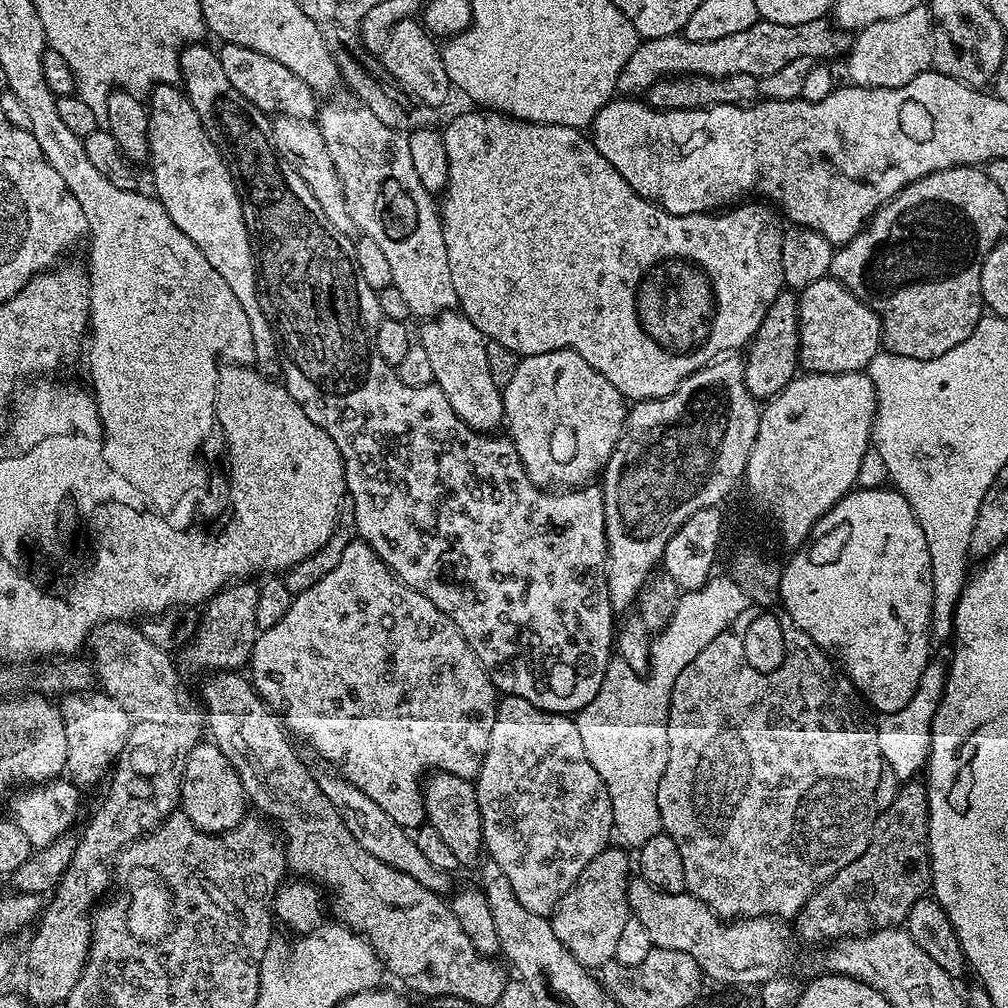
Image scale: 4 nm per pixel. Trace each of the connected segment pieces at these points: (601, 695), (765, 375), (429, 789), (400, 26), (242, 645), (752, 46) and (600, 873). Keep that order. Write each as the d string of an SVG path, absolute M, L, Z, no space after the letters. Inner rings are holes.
M720 574L713 575L698 590L693 592L685 592L681 595L678 602L678 610L674 610L674 618L670 618L670 622L666 625L654 640L654 676L656 672L656 680L648 676L639 676L634 674L634 670L630 670L630 666L626 666L626 662L622 662L618 658L608 661L606 666L606 674L602 678L602 684L598 690L598 694L589 702L586 707L581 708L575 713L574 719L578 726L578 734L582 737L582 746L586 750L586 758L590 758L590 766L594 766L594 770L598 770L598 774L602 778L602 782L606 786L606 790L610 794L610 802L612 803L612 822L614 832L617 837L621 836L625 840L625 845L633 844L633 849L639 848L646 842L650 842L650 838L654 838L662 831L660 826L660 815L658 814L658 782L662 782L662 774L666 774L666 762L670 754L670 742L668 741L668 707L670 706L670 698L672 697L672 687L678 678L678 674L682 674L682 670L686 670L686 666L690 666L690 662L694 662L694 658L698 658L698 654L702 654L702 650L706 650L706 646L710 646L710 642L714 638L718 638L718 634L722 634L722 630L726 630L734 622L734 618L738 618L738 614L742 614L750 606L748 595L742 590L742 586L738 586L736 580L731 575Z
M781 290L778 298L770 302L770 310L766 310L766 318L762 318L762 326L753 334L747 345L744 360L744 381L746 390L755 396L757 401L767 402L780 393L797 375L800 363L800 319L797 293Z
M433 771L422 788L426 822L438 830L446 846L458 858L460 868L475 869L481 863L485 851L482 814L478 810L478 794L472 780L454 774ZM481 852L481 856L480 856Z
M405 19L394 26L382 55L382 63L392 79L421 105L439 109L440 104L447 102L448 95L453 95L454 89L446 74L441 45L419 19Z
M233 582L217 592L199 613L200 624L186 649L189 666L203 674L243 669L243 664L245 667L251 661L252 647L256 645L256 611L259 608L260 592L252 582Z
M828 18L801 19L794 25L778 25L759 19L754 26L750 26L750 30L738 30L738 34L726 34L726 38L714 38L714 42L690 42L682 34L653 40L641 39L626 66L622 66L616 87L624 94L644 94L661 78L673 76L723 78L750 74L759 78L782 70L782 66L794 62L794 58L832 62L835 56L843 57L847 53L852 41L853 37L845 29L834 26Z
M609 846L602 854L598 854L582 870L576 885L560 899L550 916L554 934L558 934L558 942L562 942L562 946L574 954L577 962L589 970L599 969L615 957L622 926L626 926L630 919L628 884L632 872L624 852L626 850L620 848Z

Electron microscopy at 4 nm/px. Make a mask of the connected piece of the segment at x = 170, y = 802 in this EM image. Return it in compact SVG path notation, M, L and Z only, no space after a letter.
M154 722L133 723L128 741L111 769L108 793L97 806L84 833L79 833L74 858L70 858L62 882L58 882L55 892L51 893L49 900L52 901L49 904L47 901L35 925L36 933L28 944L26 996L33 1005L63 1005L70 990L74 990L92 945L90 913L105 899L108 884L110 888L110 861L177 811L189 747L190 739L179 727Z

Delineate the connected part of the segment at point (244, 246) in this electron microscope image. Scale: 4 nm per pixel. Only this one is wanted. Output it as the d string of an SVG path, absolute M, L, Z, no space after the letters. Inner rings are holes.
M158 84L146 100L148 110L148 160L152 164L154 195L166 214L206 254L206 262L218 270L226 286L246 310L254 338L255 363L273 363L276 336L260 305L260 282L256 271L256 256L246 230L240 205L240 195L232 181L223 154L210 142L210 134L198 118L198 110L183 90L175 85Z

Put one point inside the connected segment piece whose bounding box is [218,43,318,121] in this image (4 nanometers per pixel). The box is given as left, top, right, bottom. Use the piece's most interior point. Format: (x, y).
(267, 84)

